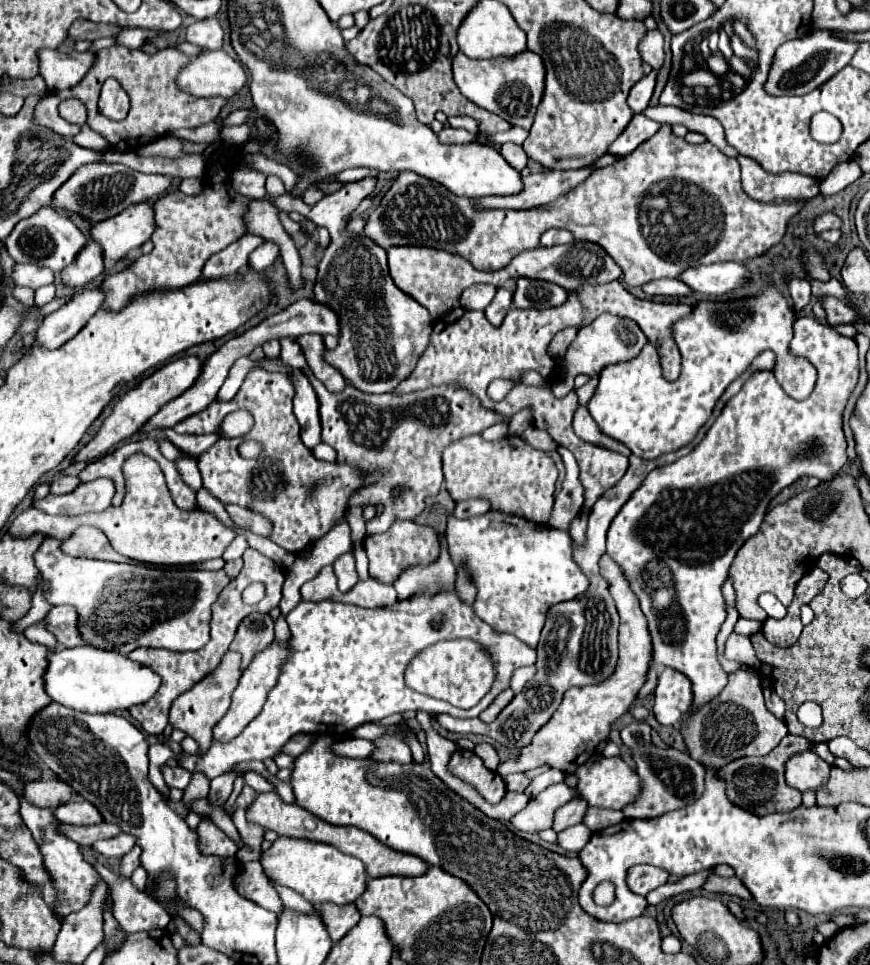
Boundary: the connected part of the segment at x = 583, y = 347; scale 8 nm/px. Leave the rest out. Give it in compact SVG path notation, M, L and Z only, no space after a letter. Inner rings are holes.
M600 314L590 326L580 328L580 334L576 340L570 344L564 360L566 360L566 377L560 382L554 383L552 387L553 394L558 397L564 397L574 389L574 379L576 374L588 374L590 378L598 378L600 370L608 364L618 364L624 360L630 360L640 354L640 350L646 344L646 336L638 328L636 322L628 318L618 318L612 314Z

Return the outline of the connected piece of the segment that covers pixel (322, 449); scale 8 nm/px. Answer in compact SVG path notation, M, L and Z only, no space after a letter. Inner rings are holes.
M318 444L314 450L314 456L318 460L324 460L324 462L336 462L336 452L328 446L328 444Z

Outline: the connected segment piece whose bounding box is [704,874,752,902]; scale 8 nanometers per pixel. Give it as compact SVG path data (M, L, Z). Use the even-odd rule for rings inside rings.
M712 874L712 876L708 878L708 882L704 884L704 890L706 890L706 892L714 892L714 894L738 896L738 898L742 898L742 900L746 900L746 902L752 900L752 894L748 894L748 888L746 888L736 876L732 876L732 878L720 878L720 876Z

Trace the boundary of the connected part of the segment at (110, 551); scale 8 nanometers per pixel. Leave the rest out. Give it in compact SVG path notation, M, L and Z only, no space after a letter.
M80 526L72 532L70 538L62 540L60 546L68 556L80 556L80 558L96 558L96 560L110 560L110 562L130 562L128 558L120 556L104 538L100 530L94 526Z

